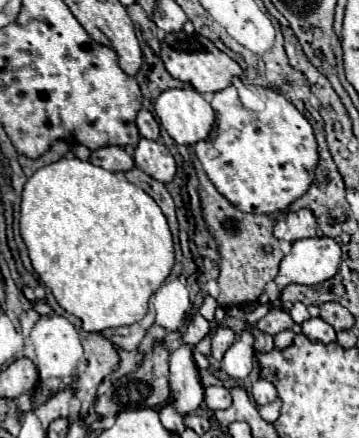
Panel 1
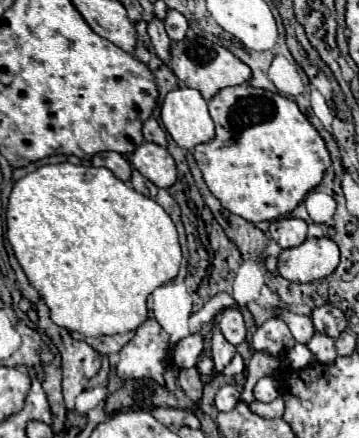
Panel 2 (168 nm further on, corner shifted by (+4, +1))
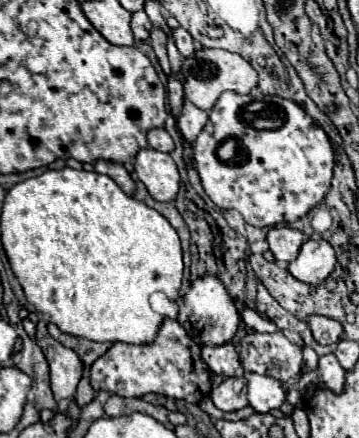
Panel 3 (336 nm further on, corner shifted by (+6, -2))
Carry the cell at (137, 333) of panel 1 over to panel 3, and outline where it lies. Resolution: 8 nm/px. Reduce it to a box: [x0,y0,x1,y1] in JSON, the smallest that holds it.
[48,323,112,365]

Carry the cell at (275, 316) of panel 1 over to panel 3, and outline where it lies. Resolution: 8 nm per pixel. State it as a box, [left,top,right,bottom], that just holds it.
[240,331,302,381]

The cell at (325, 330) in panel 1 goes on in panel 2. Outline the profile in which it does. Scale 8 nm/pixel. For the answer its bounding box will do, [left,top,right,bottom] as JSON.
[308,332,336,364]

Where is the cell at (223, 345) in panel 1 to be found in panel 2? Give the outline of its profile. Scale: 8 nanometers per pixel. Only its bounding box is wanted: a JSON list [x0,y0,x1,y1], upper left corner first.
[201,330,236,386]

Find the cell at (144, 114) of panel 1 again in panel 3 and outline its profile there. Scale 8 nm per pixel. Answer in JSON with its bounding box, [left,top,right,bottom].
[148,129,174,153]

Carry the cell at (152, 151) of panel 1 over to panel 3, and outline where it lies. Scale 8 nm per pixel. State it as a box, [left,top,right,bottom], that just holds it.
[134,147,180,201]

